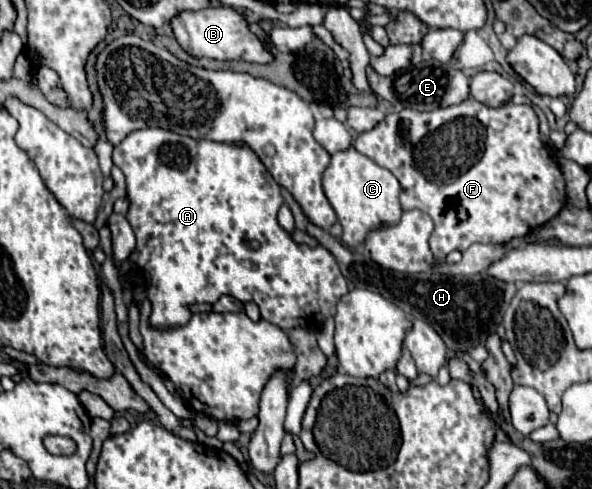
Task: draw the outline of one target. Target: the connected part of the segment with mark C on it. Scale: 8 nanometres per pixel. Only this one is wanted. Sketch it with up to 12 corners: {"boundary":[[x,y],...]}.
{"boundary":[[354,147],[332,155],[322,185],[344,227],[362,245],[396,225],[398,179]]}

